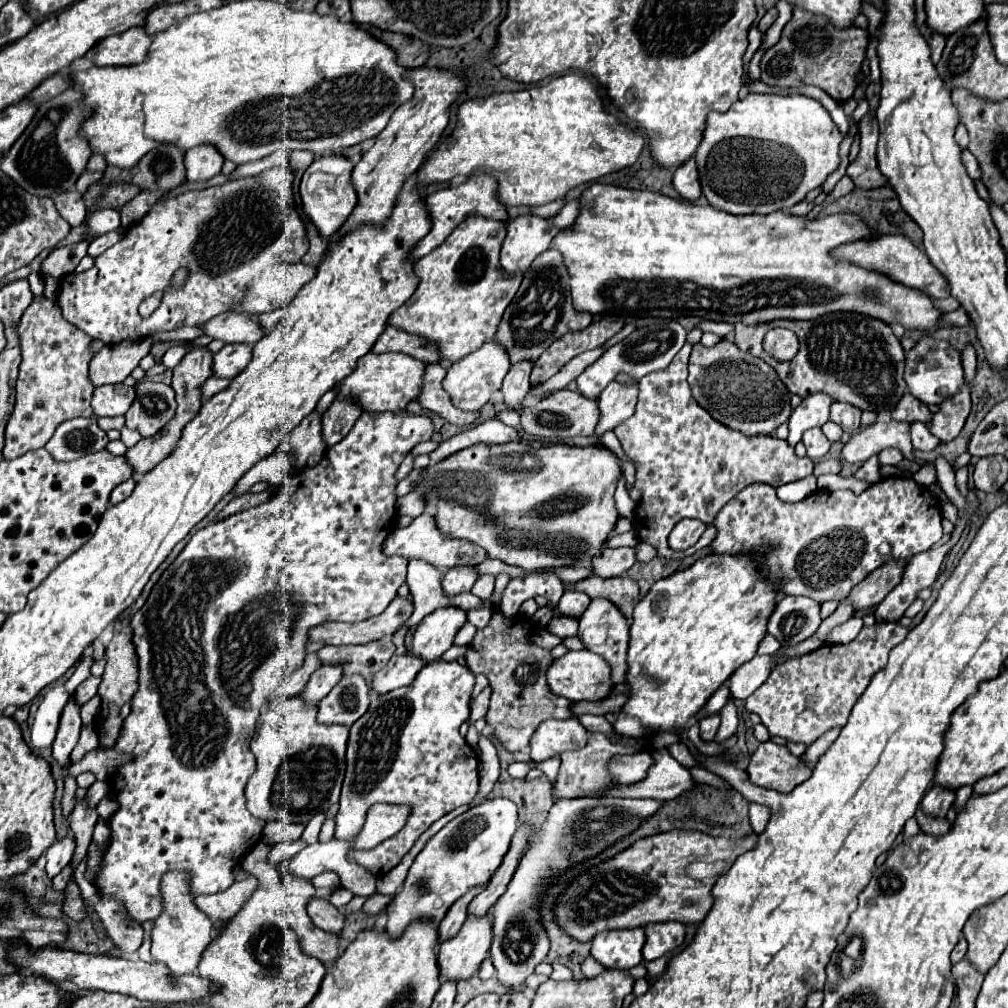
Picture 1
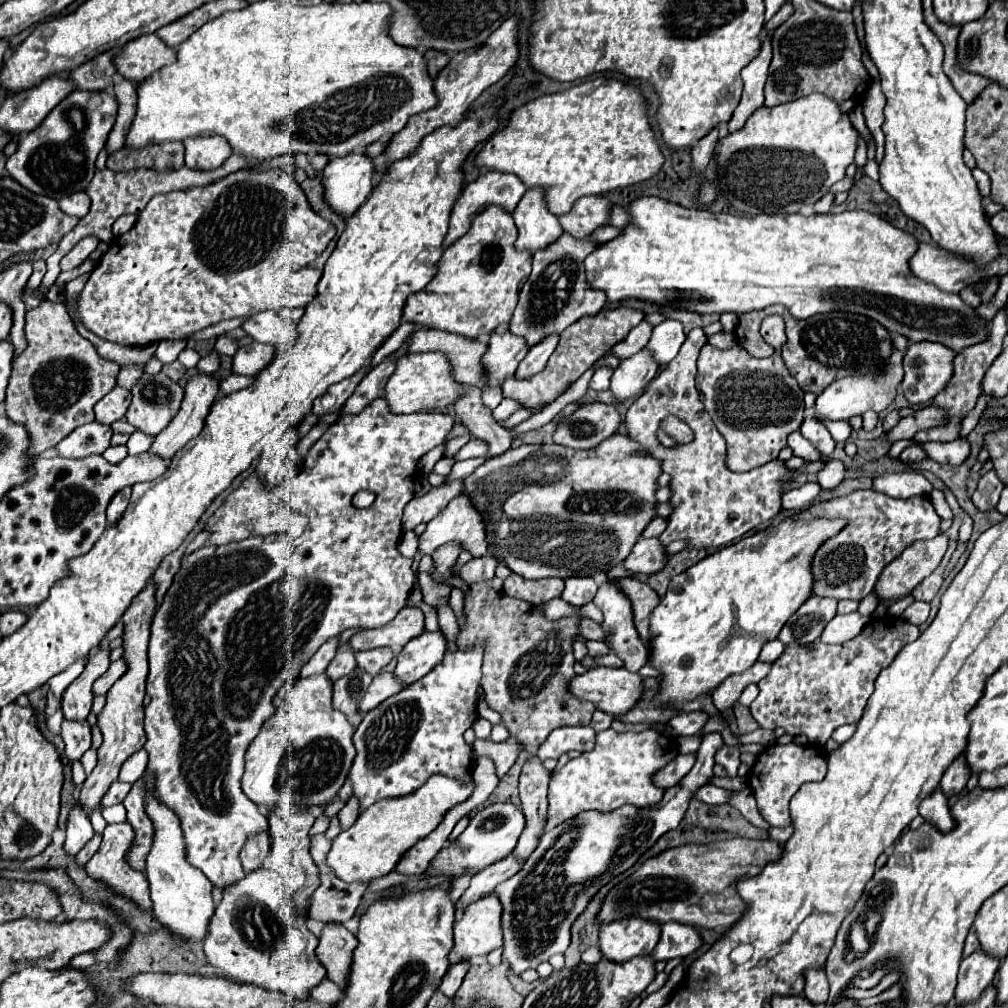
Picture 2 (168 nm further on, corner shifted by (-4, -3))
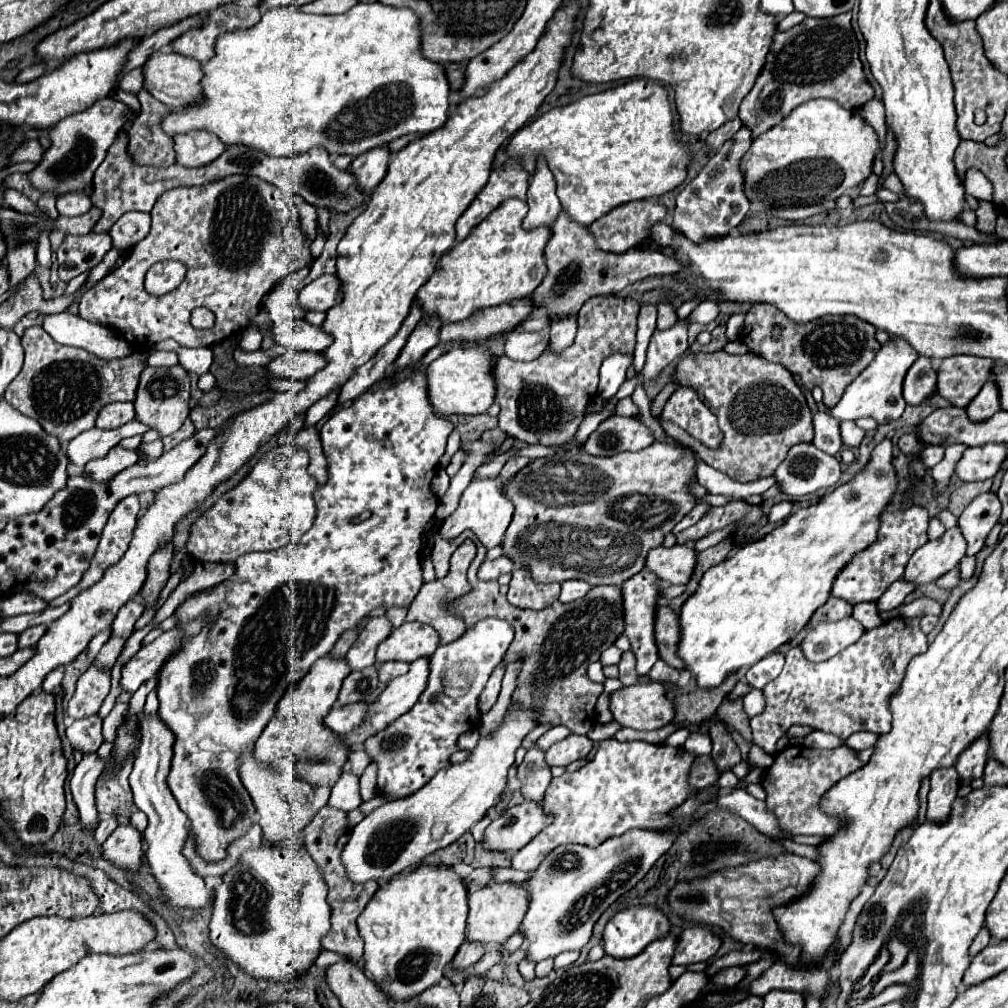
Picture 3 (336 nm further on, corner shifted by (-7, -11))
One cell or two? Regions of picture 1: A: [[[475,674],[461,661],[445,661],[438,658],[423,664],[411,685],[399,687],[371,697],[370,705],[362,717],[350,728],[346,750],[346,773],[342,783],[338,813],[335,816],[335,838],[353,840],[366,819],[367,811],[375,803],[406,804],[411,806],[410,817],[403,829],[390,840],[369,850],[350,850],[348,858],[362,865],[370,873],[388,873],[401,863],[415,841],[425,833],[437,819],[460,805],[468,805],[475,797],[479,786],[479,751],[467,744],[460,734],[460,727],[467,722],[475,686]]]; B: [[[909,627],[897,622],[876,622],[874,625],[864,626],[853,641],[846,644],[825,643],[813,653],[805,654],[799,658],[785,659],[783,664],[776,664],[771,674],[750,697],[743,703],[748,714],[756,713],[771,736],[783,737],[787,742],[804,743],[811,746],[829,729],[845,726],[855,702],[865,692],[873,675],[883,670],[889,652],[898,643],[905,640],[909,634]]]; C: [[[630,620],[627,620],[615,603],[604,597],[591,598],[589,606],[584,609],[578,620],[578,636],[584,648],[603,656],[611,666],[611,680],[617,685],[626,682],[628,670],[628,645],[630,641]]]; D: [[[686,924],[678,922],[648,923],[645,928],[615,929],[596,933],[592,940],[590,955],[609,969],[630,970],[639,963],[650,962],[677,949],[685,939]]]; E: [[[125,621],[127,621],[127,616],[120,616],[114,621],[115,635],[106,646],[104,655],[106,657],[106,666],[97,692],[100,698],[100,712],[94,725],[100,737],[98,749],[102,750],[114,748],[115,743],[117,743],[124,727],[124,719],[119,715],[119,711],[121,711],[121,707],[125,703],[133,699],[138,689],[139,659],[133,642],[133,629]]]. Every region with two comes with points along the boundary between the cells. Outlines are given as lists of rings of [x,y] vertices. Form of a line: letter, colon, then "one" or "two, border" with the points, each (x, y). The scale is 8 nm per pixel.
A: one
B: one
C: one
D: two, border (644, 928), (645, 942), (641, 950), (644, 960)
E: one

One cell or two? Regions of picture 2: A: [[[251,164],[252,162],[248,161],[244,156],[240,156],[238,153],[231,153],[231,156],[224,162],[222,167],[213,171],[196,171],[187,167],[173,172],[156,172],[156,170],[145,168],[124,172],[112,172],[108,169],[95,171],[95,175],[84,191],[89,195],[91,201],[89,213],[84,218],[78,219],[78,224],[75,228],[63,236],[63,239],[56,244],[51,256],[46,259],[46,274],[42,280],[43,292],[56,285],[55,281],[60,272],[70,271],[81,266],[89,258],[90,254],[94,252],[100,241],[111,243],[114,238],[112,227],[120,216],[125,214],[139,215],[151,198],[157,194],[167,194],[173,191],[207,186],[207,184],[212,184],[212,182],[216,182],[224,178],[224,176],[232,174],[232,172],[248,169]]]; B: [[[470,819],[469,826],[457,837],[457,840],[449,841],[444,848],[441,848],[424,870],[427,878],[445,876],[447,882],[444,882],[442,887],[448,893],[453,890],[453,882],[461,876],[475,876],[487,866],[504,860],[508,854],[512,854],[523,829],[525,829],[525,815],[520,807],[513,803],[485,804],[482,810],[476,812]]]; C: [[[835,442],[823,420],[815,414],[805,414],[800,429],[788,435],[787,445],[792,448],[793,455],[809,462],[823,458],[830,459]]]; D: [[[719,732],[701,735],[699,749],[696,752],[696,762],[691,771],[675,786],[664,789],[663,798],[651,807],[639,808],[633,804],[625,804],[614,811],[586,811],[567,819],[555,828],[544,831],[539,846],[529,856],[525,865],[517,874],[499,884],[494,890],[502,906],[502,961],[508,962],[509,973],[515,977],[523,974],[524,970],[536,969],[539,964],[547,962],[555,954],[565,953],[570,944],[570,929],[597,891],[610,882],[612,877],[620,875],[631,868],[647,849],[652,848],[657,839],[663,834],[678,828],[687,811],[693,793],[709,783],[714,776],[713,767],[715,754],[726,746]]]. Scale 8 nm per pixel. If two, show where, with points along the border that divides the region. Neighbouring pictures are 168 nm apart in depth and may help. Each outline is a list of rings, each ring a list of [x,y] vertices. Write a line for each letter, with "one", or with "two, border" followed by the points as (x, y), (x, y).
A: two, border (100, 240), (93, 235), (83, 237), (59, 261), (61, 271)
B: one
C: two, border (800, 429), (800, 433), (822, 456)
D: one

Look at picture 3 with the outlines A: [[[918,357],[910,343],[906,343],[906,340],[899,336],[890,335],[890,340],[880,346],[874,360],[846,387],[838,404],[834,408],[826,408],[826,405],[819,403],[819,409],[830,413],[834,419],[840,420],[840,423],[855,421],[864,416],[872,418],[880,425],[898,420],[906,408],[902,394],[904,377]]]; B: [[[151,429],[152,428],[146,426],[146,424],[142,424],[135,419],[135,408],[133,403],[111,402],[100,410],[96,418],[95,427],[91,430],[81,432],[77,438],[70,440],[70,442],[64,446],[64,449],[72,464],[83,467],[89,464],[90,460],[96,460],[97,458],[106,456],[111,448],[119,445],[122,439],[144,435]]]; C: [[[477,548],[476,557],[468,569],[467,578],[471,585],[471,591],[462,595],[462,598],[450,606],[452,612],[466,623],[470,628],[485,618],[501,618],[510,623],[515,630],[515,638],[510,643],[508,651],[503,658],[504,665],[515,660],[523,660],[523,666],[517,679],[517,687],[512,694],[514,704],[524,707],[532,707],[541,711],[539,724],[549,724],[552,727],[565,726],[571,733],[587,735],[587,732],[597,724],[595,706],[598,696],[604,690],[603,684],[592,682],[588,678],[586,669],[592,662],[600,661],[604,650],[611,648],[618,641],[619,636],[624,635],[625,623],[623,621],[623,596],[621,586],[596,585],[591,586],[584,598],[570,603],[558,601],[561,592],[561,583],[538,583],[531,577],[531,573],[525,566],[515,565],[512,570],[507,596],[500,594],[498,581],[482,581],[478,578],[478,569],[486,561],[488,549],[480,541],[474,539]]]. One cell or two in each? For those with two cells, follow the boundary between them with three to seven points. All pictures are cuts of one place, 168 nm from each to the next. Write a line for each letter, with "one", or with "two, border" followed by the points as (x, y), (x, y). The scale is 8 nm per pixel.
A: one
B: two, border (134, 419), (130, 419), (115, 428), (103, 429), (94, 427)
C: two, border (507, 596), (506, 598), (513, 605), (536, 610), (557, 600)

